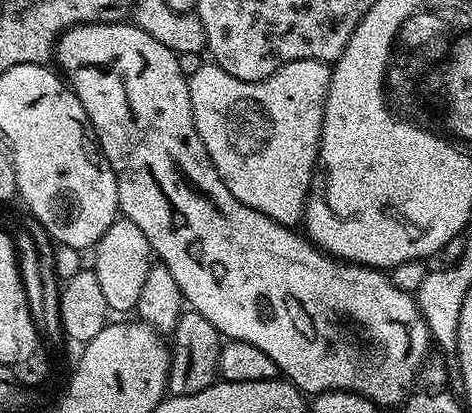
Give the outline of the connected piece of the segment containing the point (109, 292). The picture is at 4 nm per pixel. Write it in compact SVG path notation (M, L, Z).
M120 216L92 247L93 254L92 269L96 280L100 280L100 289L104 291L104 300L108 300L110 311L133 311L140 300L140 291L144 289L144 280L152 265L152 248L144 232L140 232L132 220Z

